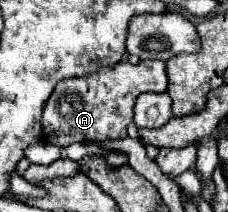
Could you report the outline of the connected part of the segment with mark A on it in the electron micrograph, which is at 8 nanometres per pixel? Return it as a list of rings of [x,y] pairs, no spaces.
[[[142,60],[136,66],[120,62],[116,66],[100,68],[98,72],[92,72],[92,76],[62,80],[62,84],[56,84],[56,92],[52,92],[44,106],[44,140],[56,146],[68,146],[72,142],[102,142],[126,136],[136,98],[142,92],[166,92],[166,86],[166,66],[160,60]]]

